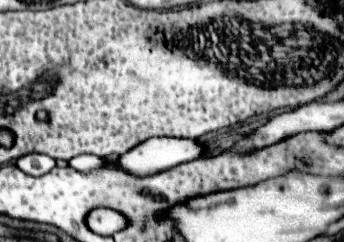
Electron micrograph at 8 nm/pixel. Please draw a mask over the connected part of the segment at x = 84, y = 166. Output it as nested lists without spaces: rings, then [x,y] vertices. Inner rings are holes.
[[[80,154],[70,160],[70,166],[76,168],[82,174],[90,174],[92,170],[102,170],[108,166],[108,160],[96,156],[96,154]]]

